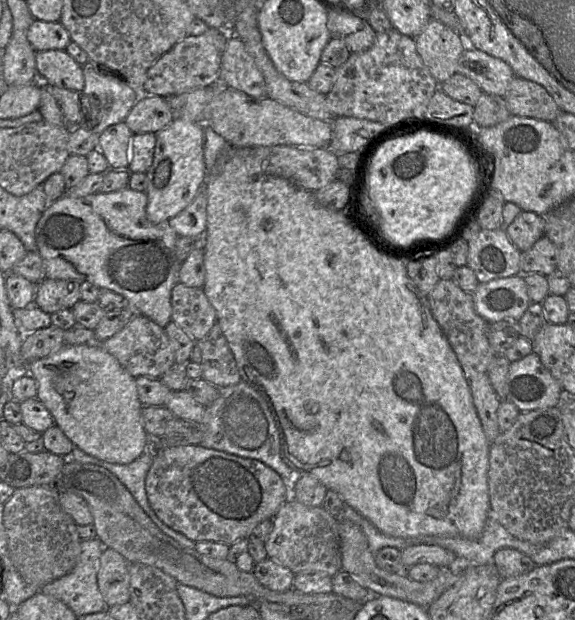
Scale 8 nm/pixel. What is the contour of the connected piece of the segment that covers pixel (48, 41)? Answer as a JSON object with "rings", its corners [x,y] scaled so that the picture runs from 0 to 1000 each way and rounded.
{"rings":[[[59,31],[50,42],[47,63],[59,82],[113,81],[123,68],[118,50],[103,35]]]}

